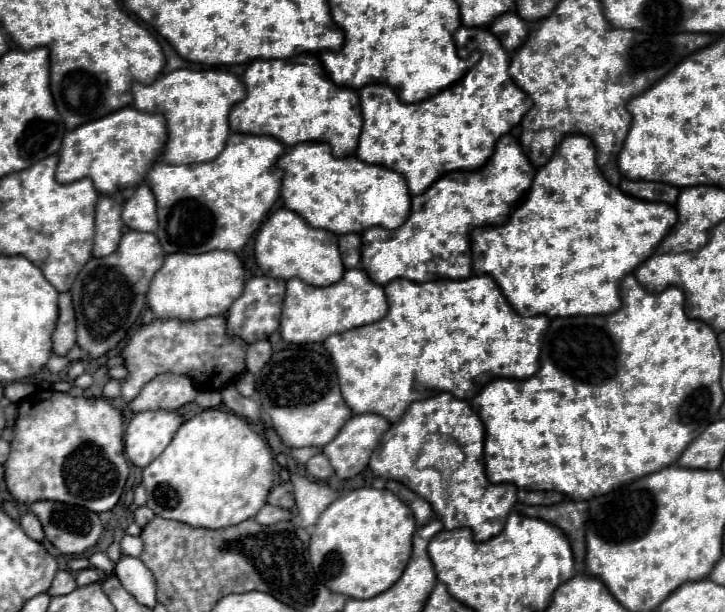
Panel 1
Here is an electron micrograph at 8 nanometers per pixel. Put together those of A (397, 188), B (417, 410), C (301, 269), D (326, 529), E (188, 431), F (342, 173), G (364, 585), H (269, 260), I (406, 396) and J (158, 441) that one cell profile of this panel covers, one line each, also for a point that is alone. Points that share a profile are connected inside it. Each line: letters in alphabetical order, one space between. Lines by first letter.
A F
B
C H
D G
E
I
J

